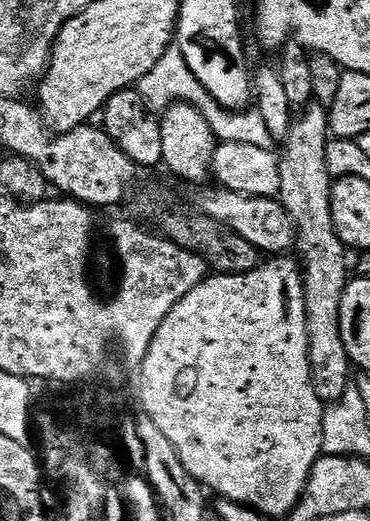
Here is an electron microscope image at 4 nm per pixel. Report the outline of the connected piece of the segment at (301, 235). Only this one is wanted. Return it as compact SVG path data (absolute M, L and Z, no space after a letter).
M313 102L290 124L289 134L283 141L285 149L279 152L279 199L293 220L296 243L299 248L301 244L301 252L305 255L303 295L305 317L309 323L309 369L313 372L315 394L323 402L343 398L345 391L351 387L351 361L343 346L341 323L337 317L341 293L351 279L351 264L345 261L347 249L334 230L329 213L329 191L333 189L334 181L324 162L324 152L330 139L326 105Z

